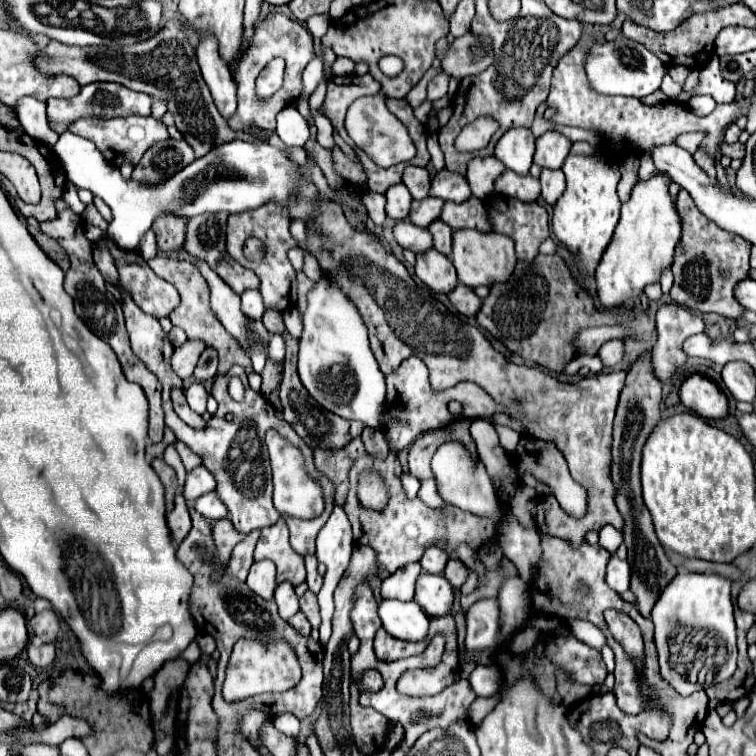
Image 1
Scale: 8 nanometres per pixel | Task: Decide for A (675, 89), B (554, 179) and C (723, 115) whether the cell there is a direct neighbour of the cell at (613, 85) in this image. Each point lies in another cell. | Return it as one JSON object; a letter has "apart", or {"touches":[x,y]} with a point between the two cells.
{"A":{"touches":[662,76]},"B":"apart","C":{"touches":[590,82]}}

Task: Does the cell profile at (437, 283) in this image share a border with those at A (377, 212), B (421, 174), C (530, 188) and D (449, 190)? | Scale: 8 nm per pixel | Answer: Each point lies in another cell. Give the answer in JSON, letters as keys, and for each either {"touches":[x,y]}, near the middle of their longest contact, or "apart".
{"A":"apart","B":"apart","C":"apart","D":"apart"}

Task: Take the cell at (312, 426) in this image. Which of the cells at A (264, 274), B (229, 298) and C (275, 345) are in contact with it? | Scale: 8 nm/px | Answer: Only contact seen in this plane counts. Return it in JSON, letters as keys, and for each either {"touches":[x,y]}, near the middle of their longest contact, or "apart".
{"A":{"touches":[274,309]},"B":{"touches":[265,327]},"C":{"touches":[284,345]}}

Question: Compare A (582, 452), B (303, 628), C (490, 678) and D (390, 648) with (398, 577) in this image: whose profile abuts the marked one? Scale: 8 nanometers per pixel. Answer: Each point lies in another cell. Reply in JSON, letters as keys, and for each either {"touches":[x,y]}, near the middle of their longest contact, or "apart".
{"A":"apart","B":"apart","C":"apart","D":"apart"}

